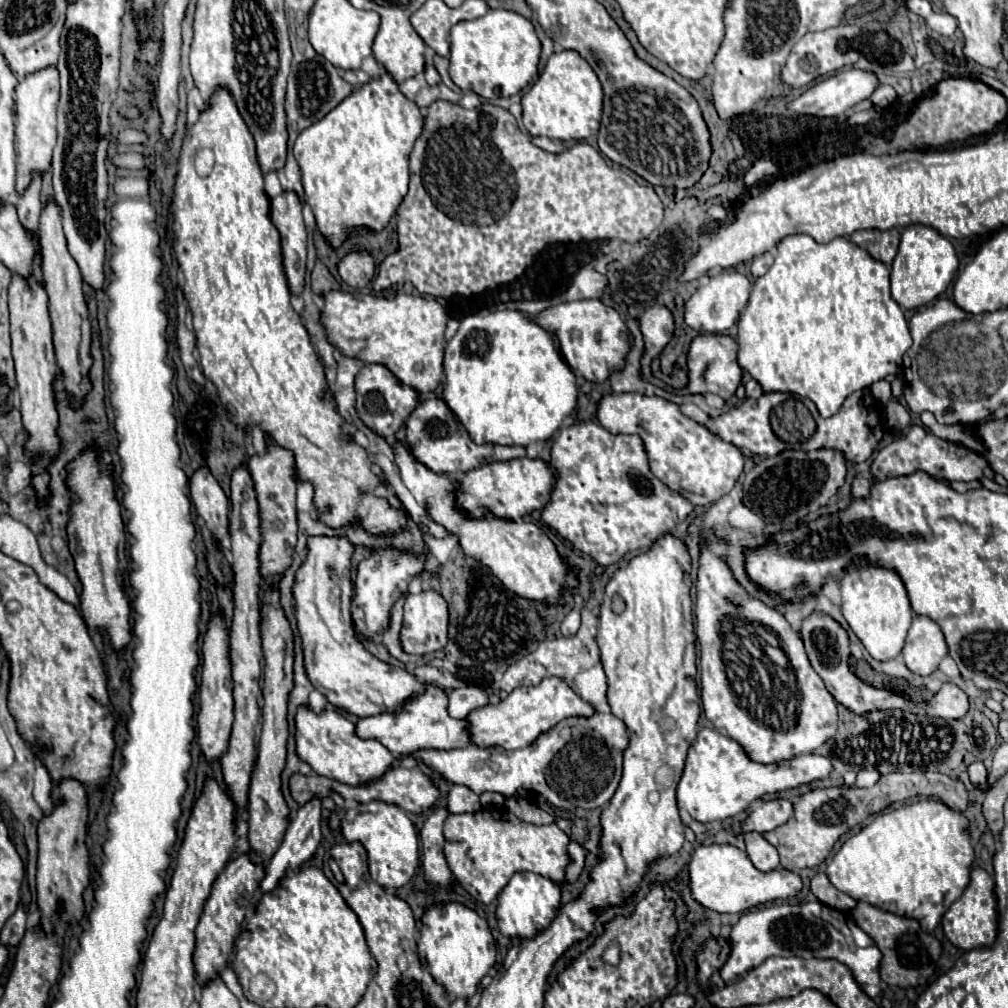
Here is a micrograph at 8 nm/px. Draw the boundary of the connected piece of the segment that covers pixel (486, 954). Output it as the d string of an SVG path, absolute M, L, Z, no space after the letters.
M464 905L430 907L424 913L422 923L420 939L417 940L417 953L422 965L450 997L470 999L480 989L480 981L496 961L496 943L488 923Z

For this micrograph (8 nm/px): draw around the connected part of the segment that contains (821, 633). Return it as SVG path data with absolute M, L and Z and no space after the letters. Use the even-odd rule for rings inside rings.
M810 613L802 621L800 635L802 635L802 641L806 645L806 653L808 653L808 659L810 659L812 667L814 667L814 671L822 677L826 689L832 693L832 697L838 703L842 703L844 707L848 707L856 715L864 715L864 713L874 711L874 709L906 709L906 701L900 695L896 695L896 693L892 693L888 689L870 687L870 685L866 685L864 681L860 681L850 671L850 665L848 665L848 657L850 657L848 633L830 615Z

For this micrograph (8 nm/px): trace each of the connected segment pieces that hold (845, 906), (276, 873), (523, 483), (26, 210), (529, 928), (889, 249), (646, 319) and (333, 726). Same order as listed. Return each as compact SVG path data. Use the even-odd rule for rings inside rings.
M818 873L818 875L812 879L810 889L812 889L812 893L816 895L816 899L818 899L820 903L828 905L828 907L834 907L834 909L840 909L840 911L850 911L850 909L856 905L856 901L854 901L850 895L838 891L838 889L830 883L830 879L826 877L826 873Z
M318 797L310 799L298 809L296 817L290 821L290 827L286 831L280 849L264 867L266 875L260 883L262 891L276 887L280 879L298 871L298 867L314 855L322 839L320 819L322 819L322 799Z
M510 459L510 461L494 461L464 473L460 479L458 507L466 509L470 517L482 517L486 509L490 509L496 517L504 519L522 519L532 511L540 511L546 507L552 495L552 467L548 467L542 459Z
M34 175L34 179L32 179L30 187L26 189L26 193L18 197L20 221L32 233L38 231L38 219L40 219L40 211L42 211L40 187L42 187L42 179L40 179L40 175Z
M528 871L516 873L498 895L498 907L496 907L498 929L506 937L530 939L540 931L544 931L546 927L550 927L552 919L558 913L558 907L560 907L560 889L554 881Z
M864 229L864 231L856 231L852 235L852 241L860 247L864 247L874 259L882 261L884 265L892 265L892 259L898 251L898 243L900 243L900 233L898 229L888 229L888 231L880 231L880 229Z
M664 305L650 307L640 317L640 329L644 335L644 345L646 345L646 353L642 357L642 375L652 383L650 363L660 355L662 347L666 347L666 343L672 339L674 317L672 317L670 309Z
M300 707L296 713L296 751L298 757L312 765L312 769L328 779L336 779L344 785L368 785L380 779L388 769L400 763L382 743L372 739L360 739L356 725L332 709L316 715L310 707Z

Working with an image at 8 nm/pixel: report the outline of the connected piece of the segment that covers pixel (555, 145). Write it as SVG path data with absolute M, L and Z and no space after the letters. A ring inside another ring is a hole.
M543 136L532 137L532 142L537 147L540 147L541 149L551 153L562 153L562 151L566 149L566 146L563 142L551 140Z

